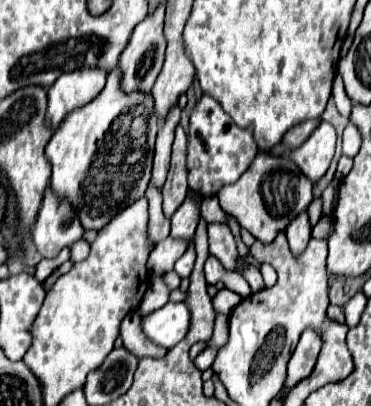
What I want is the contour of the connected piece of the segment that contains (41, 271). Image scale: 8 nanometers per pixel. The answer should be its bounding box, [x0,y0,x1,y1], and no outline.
[35,247,69,283]

